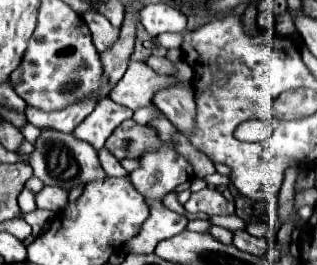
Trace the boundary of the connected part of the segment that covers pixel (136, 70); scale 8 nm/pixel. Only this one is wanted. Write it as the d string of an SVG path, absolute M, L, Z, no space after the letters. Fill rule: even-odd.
M131 62L109 98L135 112L137 108L149 106L153 92L157 92L157 88L165 88L165 84L177 84L177 80L173 76L155 74L145 62Z

